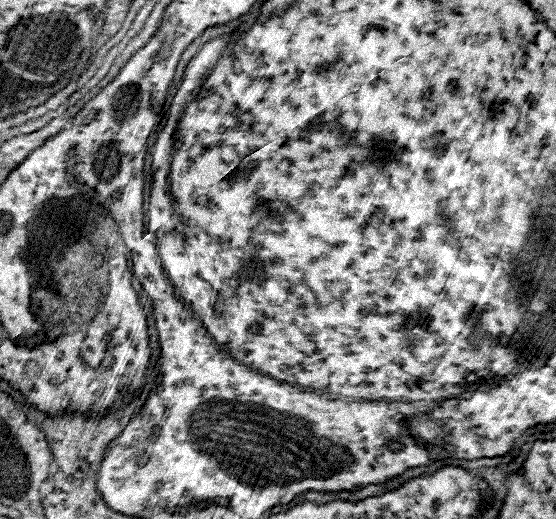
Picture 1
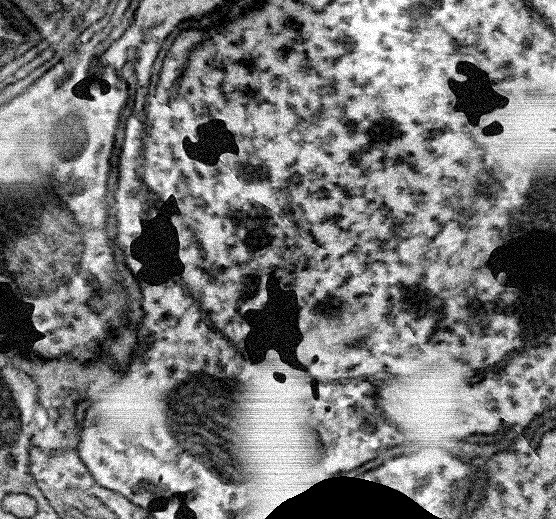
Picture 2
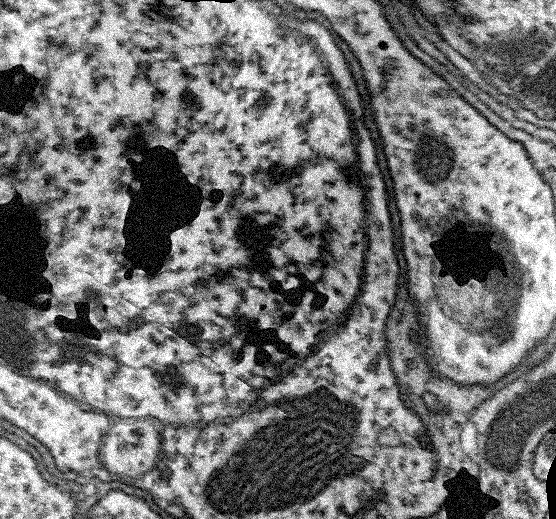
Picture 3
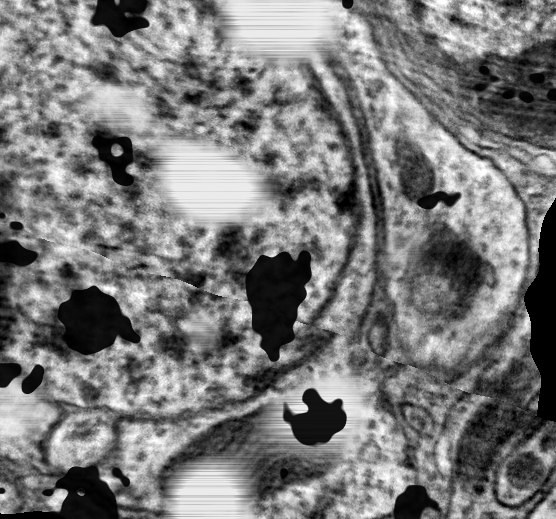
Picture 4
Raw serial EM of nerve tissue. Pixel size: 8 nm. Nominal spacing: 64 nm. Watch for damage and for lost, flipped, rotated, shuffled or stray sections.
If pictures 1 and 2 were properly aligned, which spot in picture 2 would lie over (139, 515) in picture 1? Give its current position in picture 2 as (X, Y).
(123, 493)

